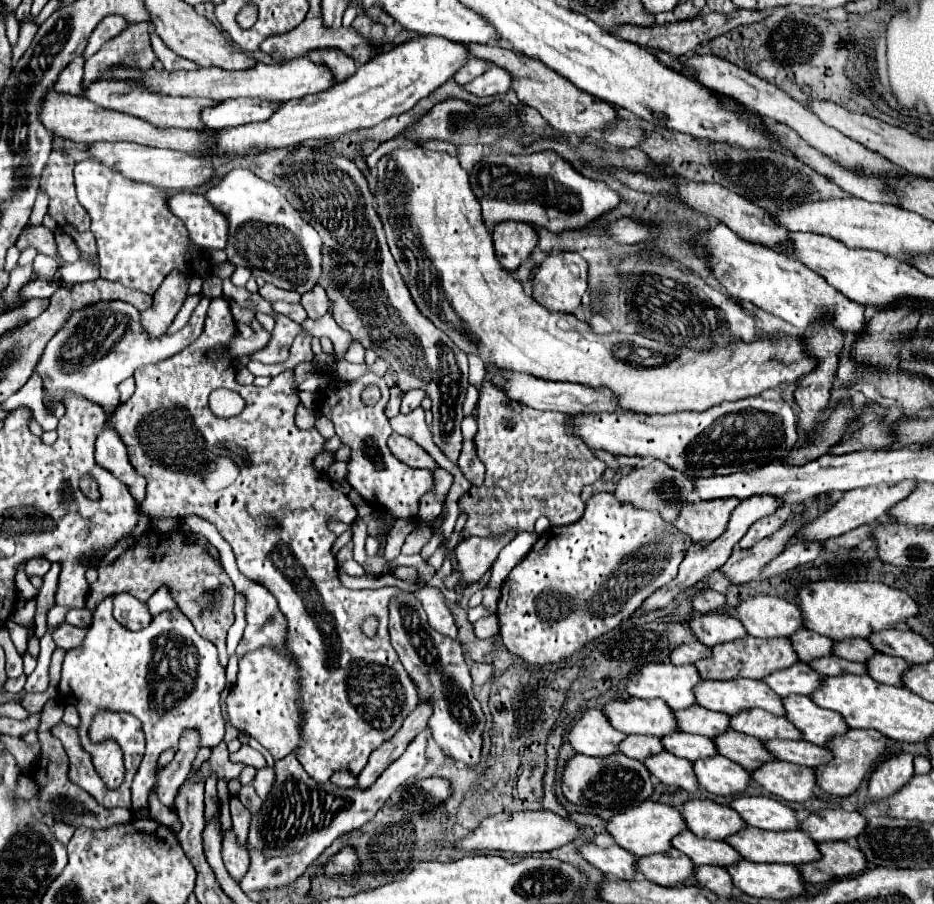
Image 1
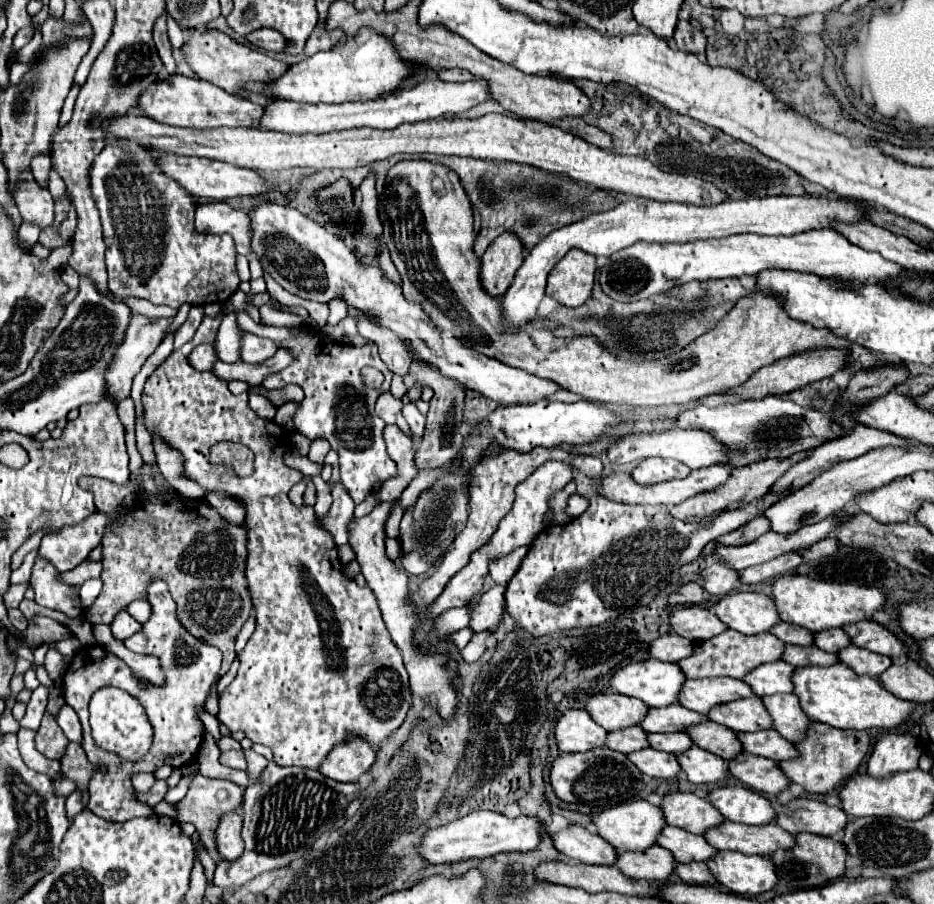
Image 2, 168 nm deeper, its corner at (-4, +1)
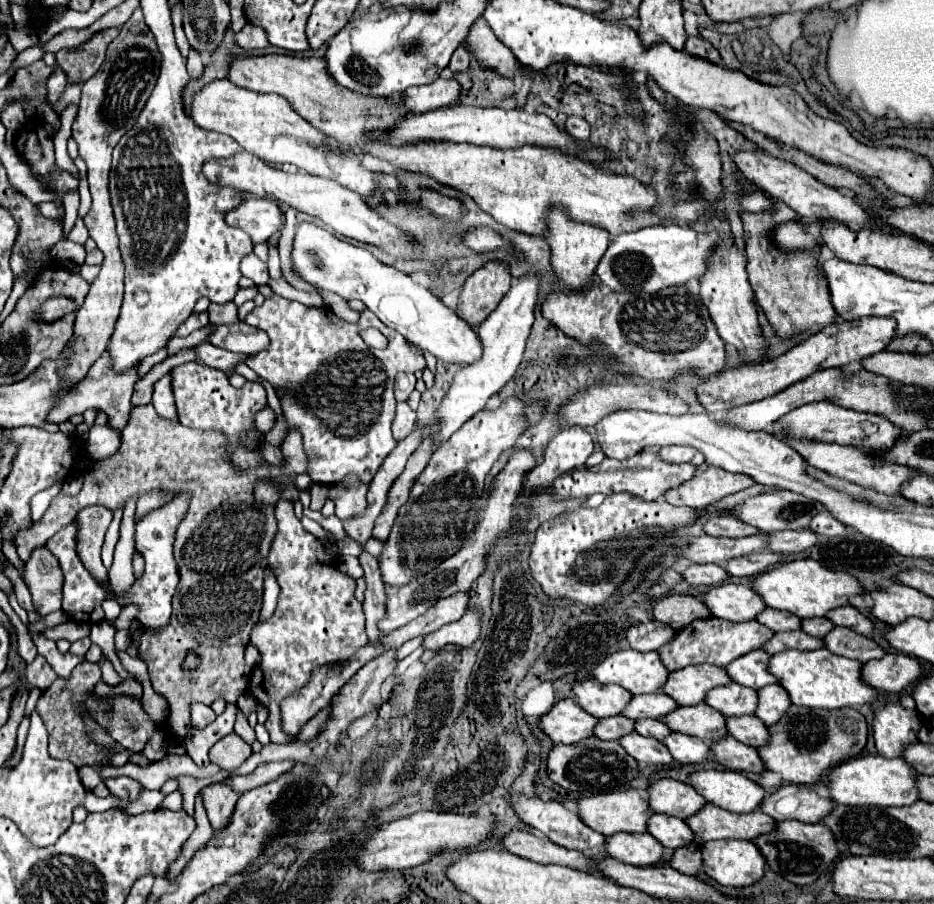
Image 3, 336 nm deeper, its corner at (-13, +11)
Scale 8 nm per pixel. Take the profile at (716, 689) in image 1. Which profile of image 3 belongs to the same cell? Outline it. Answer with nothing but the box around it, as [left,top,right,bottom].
[664,664,732,706]

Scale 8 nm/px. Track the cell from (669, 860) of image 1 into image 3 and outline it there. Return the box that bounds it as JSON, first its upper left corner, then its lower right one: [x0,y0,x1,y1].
[606,832,664,868]

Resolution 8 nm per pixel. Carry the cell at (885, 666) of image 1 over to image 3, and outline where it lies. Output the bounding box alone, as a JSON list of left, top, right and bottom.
[826,628,886,662]

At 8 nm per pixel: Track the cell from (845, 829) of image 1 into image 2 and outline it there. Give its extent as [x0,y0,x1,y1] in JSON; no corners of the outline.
[775,798,849,836]

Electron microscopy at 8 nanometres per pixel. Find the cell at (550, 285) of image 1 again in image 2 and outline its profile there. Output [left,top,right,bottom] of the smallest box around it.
[547,248,595,306]

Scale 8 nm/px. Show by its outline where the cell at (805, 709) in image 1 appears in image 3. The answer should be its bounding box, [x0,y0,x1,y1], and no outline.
[756,684,792,726]

